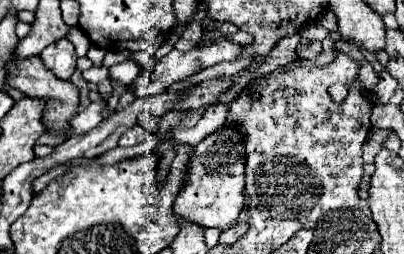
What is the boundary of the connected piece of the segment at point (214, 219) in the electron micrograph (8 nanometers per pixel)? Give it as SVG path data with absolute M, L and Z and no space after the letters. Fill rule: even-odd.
M222 126L218 132L204 138L196 144L194 156L190 160L188 180L174 202L174 214L186 222L198 224L202 228L228 230L238 222L238 216L244 208L244 160L242 144L230 128Z

